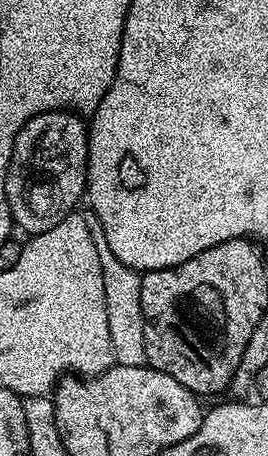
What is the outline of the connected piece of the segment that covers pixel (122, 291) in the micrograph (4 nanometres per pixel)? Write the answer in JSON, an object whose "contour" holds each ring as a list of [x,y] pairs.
{"contour":[[[90,206],[83,208],[80,215],[90,229],[90,236],[96,246],[98,258],[100,258],[106,315],[108,315],[108,329],[110,330],[114,361],[124,366],[145,365],[147,360],[145,358],[145,326],[141,310],[141,275],[115,258],[114,252],[107,245],[101,219]]]}

